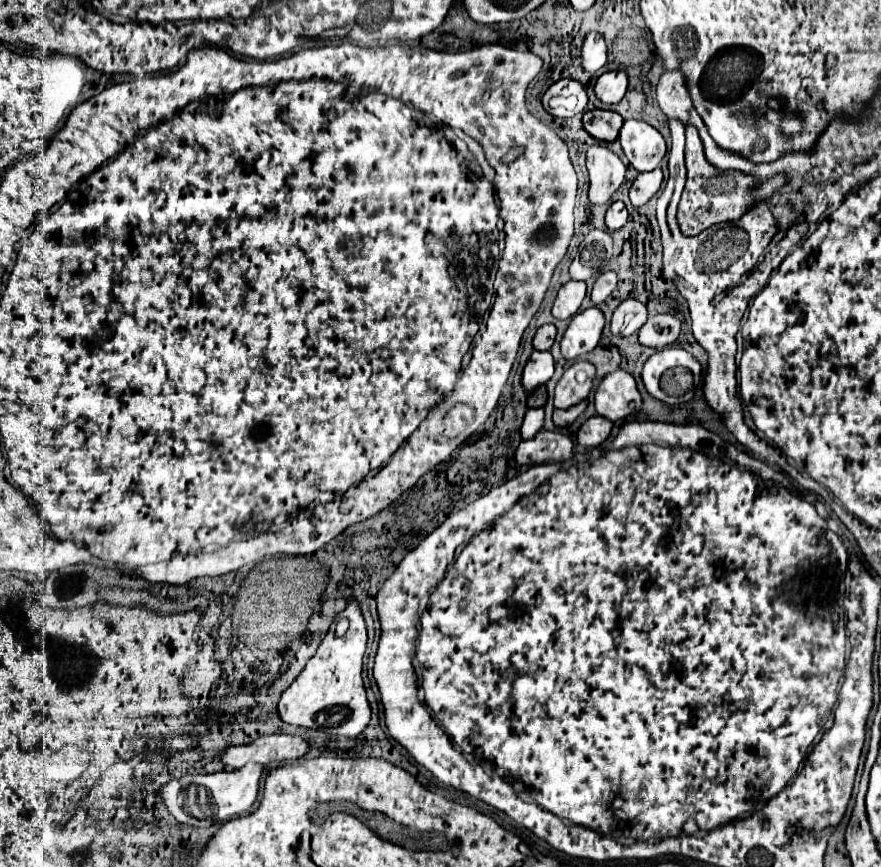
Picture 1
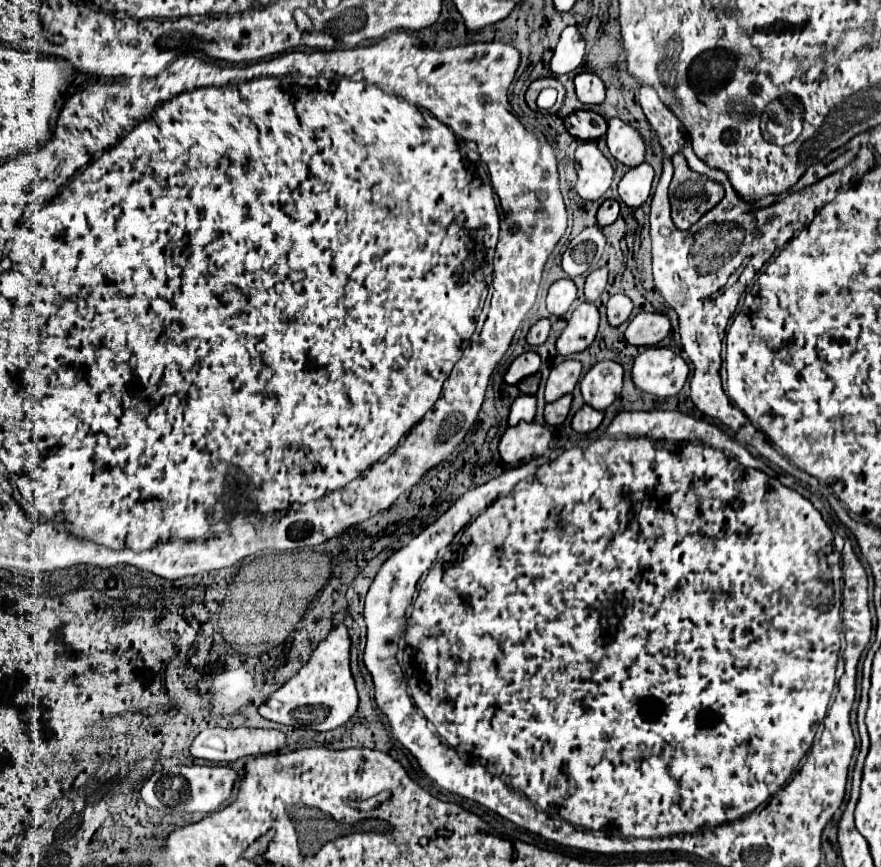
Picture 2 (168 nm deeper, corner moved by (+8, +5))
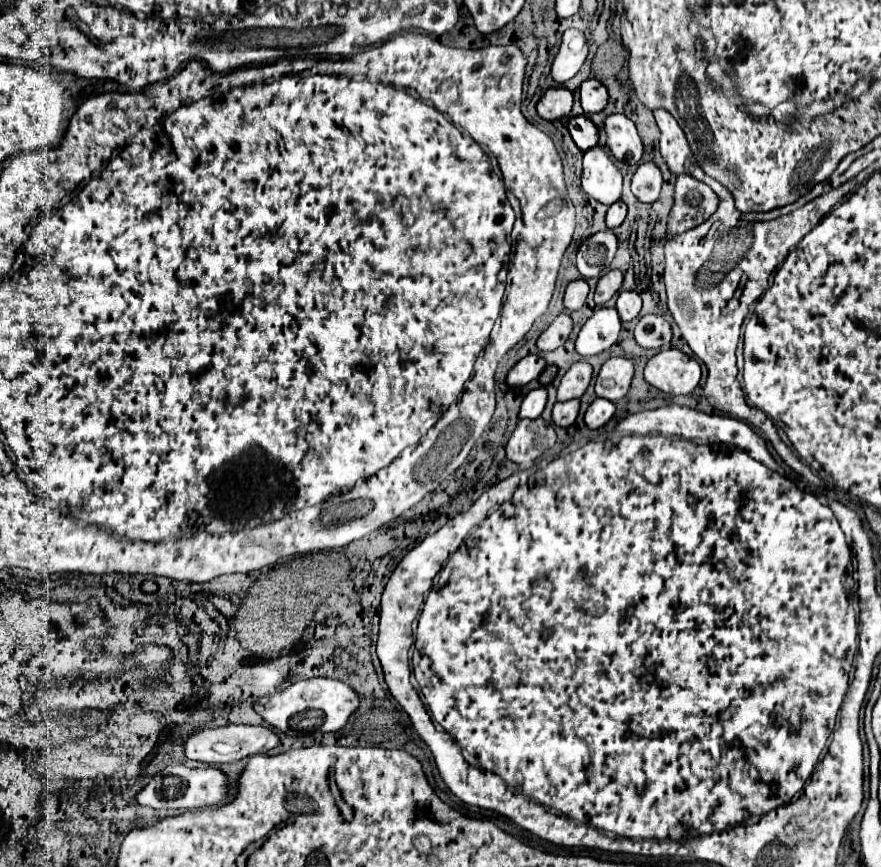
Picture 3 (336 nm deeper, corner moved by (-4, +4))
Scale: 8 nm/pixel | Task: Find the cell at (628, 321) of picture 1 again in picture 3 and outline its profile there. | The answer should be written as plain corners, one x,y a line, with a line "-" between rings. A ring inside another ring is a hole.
623,291
617,297
617,311
619,311
621,321
637,319
637,315
641,311
641,297
635,291

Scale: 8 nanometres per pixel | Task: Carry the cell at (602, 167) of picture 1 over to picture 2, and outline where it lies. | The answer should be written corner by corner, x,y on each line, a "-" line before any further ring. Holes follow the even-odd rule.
583,142
575,150
575,170
575,190
583,200
599,200
609,190
613,168
595,142

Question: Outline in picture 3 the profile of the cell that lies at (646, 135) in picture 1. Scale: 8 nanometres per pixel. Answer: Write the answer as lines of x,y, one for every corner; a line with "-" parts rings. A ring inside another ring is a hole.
609,115
605,119
605,131
607,145
611,147
615,159
627,165
637,165
641,161
643,143
631,119
627,119
625,115

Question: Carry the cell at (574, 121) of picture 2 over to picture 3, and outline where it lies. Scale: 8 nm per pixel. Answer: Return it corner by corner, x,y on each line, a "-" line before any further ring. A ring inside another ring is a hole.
585,115
569,119
569,133
571,133
573,141
577,143
577,147
581,151
587,151
589,147
595,147
597,141
599,141
597,125
591,119
587,119

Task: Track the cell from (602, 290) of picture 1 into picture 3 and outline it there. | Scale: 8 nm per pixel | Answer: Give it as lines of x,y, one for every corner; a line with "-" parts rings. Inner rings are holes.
617,269
607,271
607,273
599,279
599,283
597,283
597,289
595,289
595,303
597,303
597,305
605,305
605,303
619,291
621,283
623,283
621,271
617,271

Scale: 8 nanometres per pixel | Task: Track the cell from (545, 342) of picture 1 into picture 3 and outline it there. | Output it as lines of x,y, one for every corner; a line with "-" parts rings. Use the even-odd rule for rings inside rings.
561,313
555,317
555,321
539,335
537,339
537,347
541,351
553,351
559,345
563,345
571,333
573,325
571,325
571,317
567,313

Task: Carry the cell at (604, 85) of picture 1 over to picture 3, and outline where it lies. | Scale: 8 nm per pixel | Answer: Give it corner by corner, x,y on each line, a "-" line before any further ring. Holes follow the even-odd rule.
587,79
581,83
581,105
585,113
597,113
603,111
609,103
609,93
605,85
597,79

